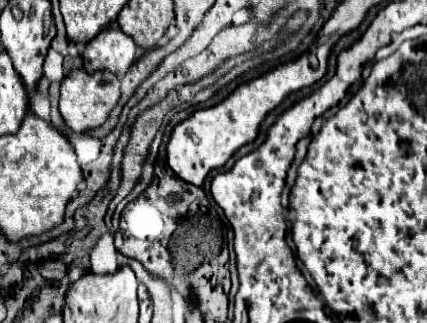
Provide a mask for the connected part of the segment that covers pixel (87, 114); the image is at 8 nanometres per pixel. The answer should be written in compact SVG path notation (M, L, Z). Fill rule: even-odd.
M70 70L60 88L60 114L72 132L100 128L120 98L120 80L110 72L88 74L86 70Z

